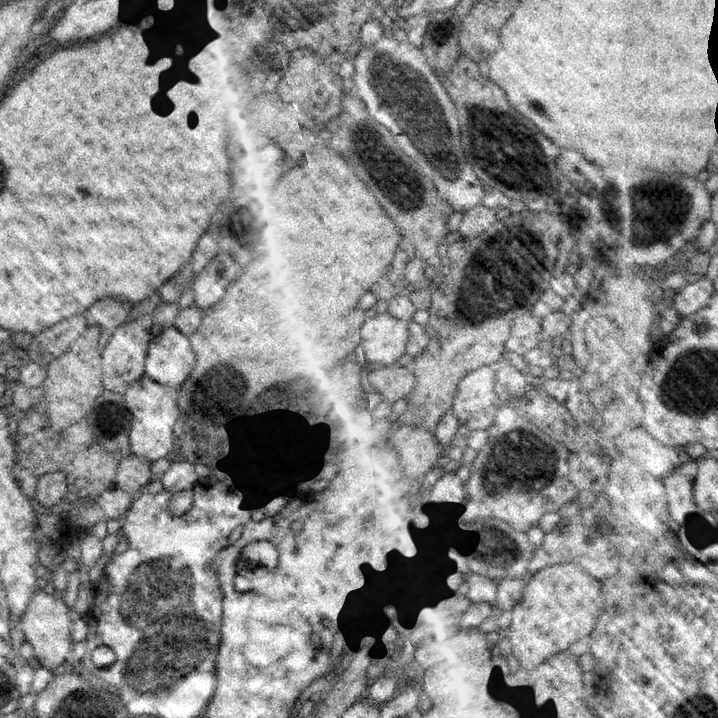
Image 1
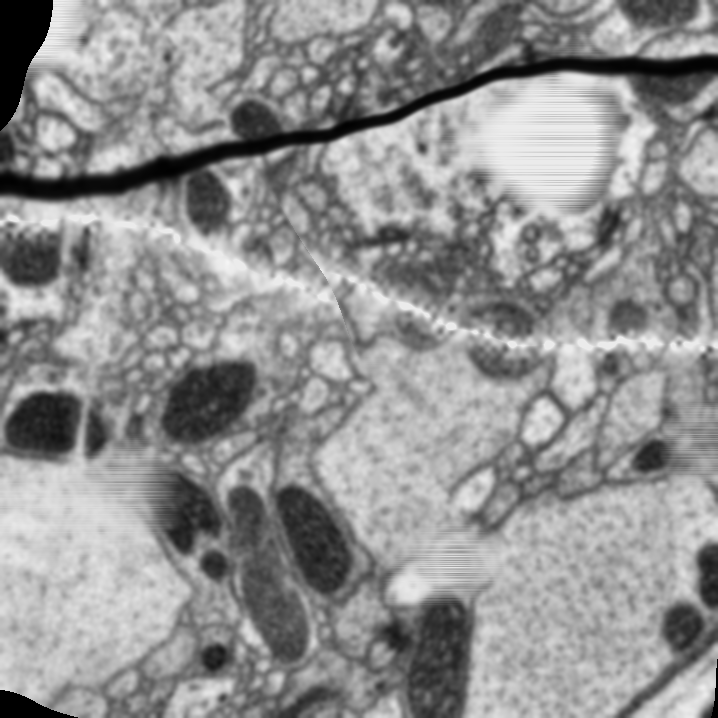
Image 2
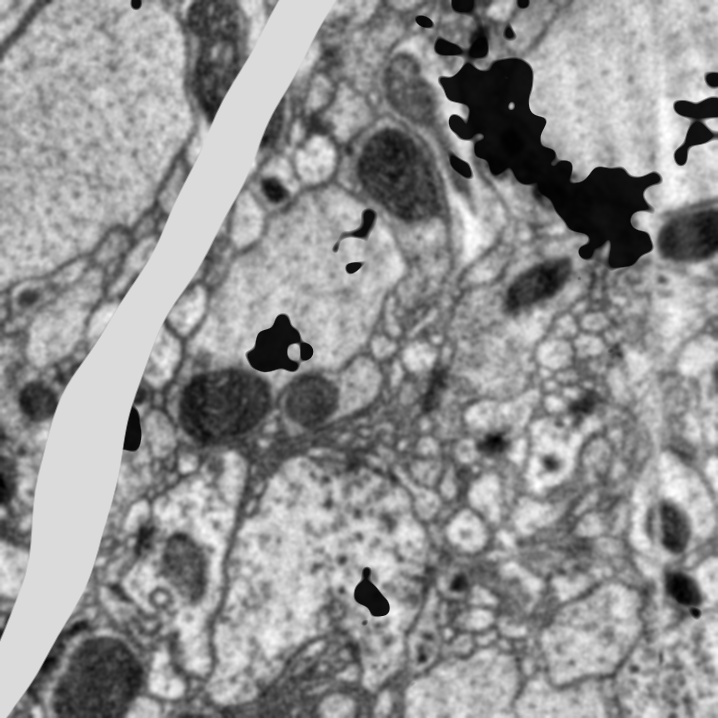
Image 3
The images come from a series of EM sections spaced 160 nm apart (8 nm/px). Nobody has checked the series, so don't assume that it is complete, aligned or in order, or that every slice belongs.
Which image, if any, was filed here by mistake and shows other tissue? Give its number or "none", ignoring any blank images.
none

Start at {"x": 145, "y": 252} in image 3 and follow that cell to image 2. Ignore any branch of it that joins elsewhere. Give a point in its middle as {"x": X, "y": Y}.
{"x": 579, "y": 432}

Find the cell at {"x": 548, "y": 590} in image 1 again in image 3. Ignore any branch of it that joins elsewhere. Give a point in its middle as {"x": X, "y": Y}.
{"x": 591, "y": 636}

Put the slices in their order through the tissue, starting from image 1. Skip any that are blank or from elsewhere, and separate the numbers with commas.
1, 2, 3

